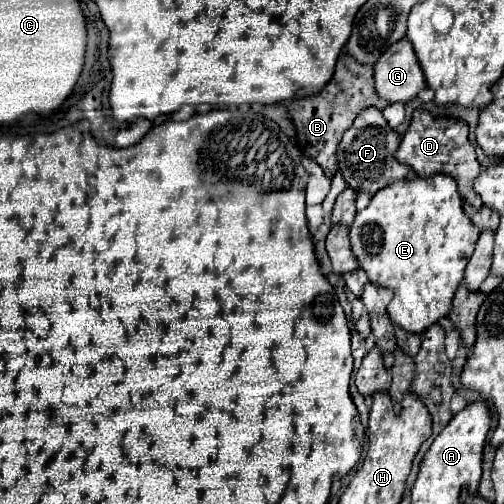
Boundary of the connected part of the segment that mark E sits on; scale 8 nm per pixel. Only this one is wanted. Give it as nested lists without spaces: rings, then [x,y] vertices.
[[[435,174],[431,178],[397,180],[377,192],[369,206],[357,212],[353,224],[349,226],[349,240],[353,254],[369,276],[369,282],[377,286],[391,288],[395,292],[387,306],[387,314],[393,324],[407,332],[423,332],[451,312],[451,300],[457,286],[463,280],[463,270],[475,250],[479,230],[463,212],[463,200],[457,190],[457,182],[447,174]]]

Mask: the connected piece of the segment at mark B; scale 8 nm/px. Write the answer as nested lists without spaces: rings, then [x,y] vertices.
[[[341,54],[347,60],[339,60],[337,68],[341,68],[341,80],[327,86],[323,92],[315,96],[307,96],[301,100],[291,100],[287,102],[289,114],[293,118],[295,130],[297,130],[297,146],[305,156],[311,156],[325,172],[325,176],[333,176],[337,172],[337,162],[335,162],[335,150],[337,142],[341,140],[341,134],[353,124],[357,114],[367,108],[367,106],[377,106],[385,108],[387,102],[381,100],[375,92],[373,86],[373,70],[369,64],[359,64],[355,62],[349,54]]]

